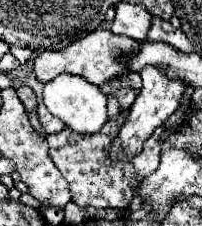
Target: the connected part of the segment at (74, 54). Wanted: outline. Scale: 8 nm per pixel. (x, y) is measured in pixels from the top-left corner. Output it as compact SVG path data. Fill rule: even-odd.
M97 29L93 33L89 33L87 37L71 43L69 47L61 49L61 51L43 51L35 57L33 67L35 67L35 77L41 85L47 85L49 81L53 81L53 77L61 75L61 73L69 73L69 75L79 75L83 79L87 79L93 85L101 85L117 75L127 73L127 69L115 61L115 55L119 53L129 53L137 49L137 41L123 37L123 35L115 35L109 29Z

